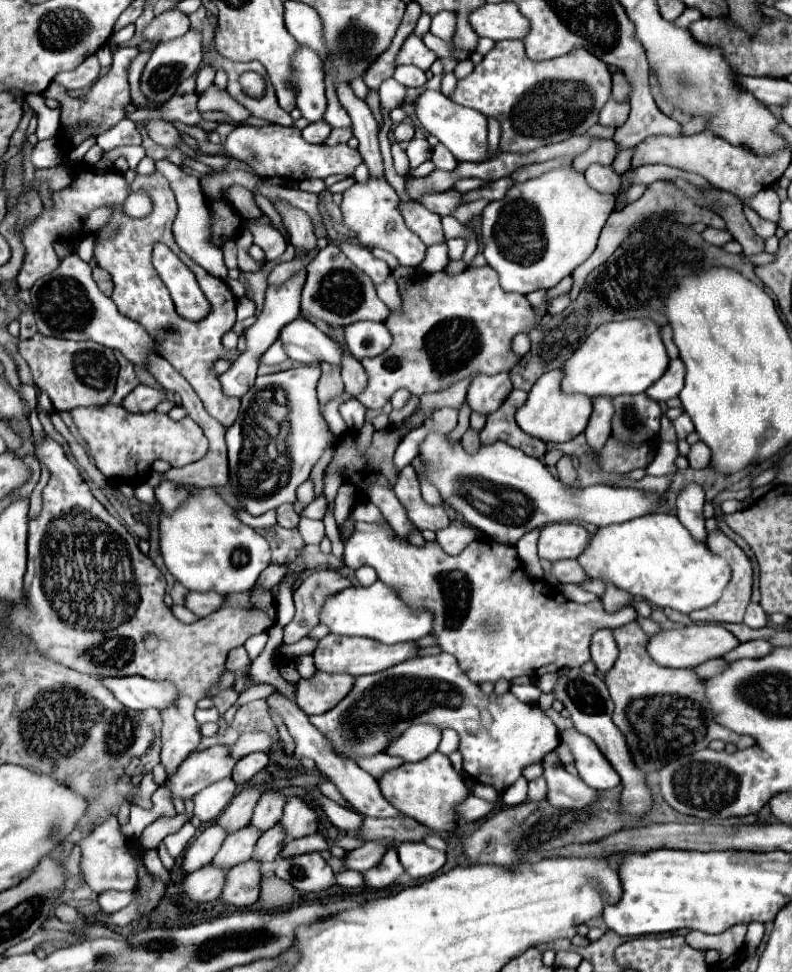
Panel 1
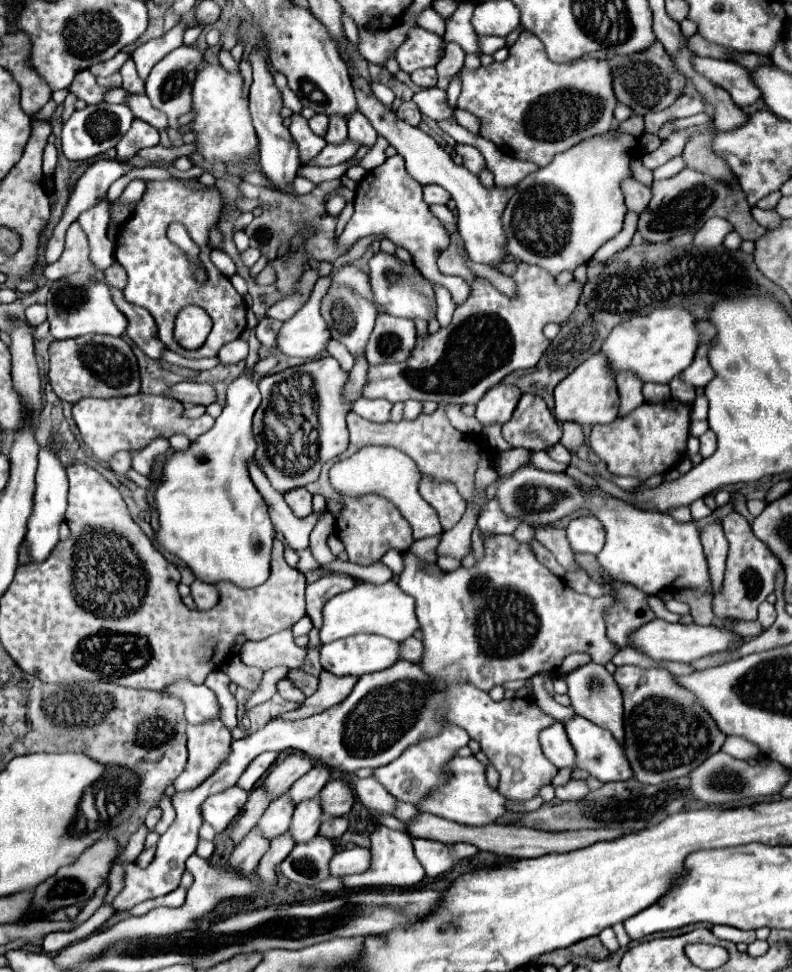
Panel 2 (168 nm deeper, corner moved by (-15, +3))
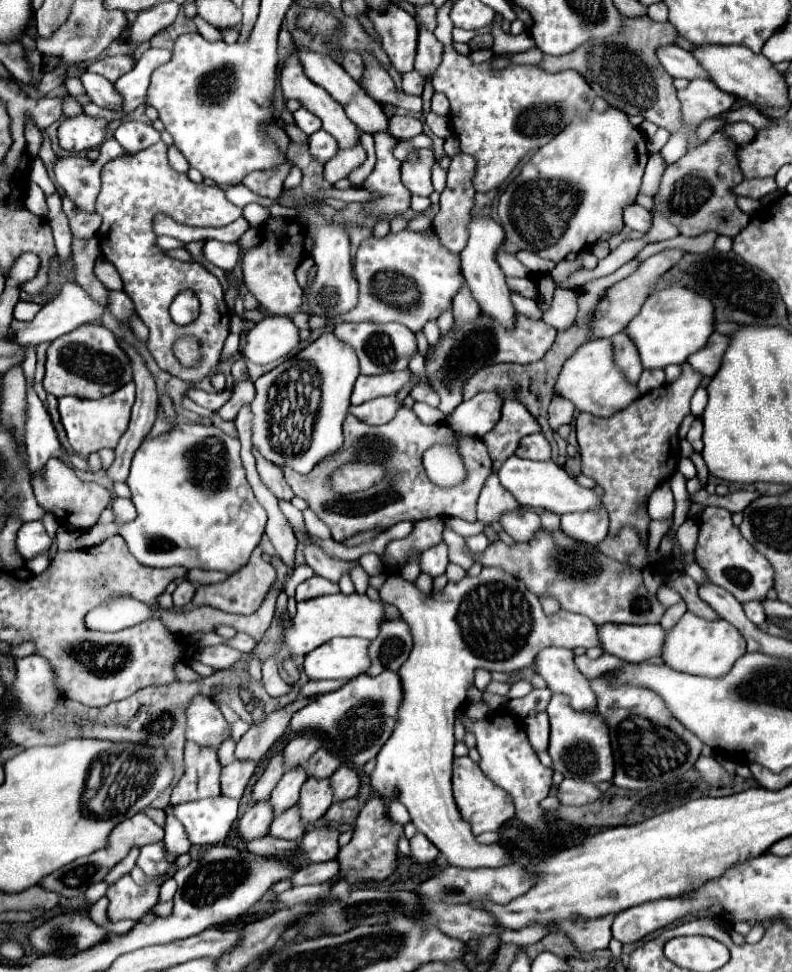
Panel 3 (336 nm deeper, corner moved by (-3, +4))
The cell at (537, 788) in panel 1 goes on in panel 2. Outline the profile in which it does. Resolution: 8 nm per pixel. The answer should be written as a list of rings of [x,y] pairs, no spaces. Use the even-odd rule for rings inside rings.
[[[570,780],[568,784],[556,788],[556,798],[560,800],[582,800],[588,794],[586,780]]]

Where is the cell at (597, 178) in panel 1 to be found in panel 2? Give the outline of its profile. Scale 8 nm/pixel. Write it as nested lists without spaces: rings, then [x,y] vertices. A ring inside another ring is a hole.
[[[630,178],[622,184],[622,192],[626,196],[626,206],[628,210],[636,212],[640,216],[640,212],[644,212],[644,208],[648,206],[648,200],[652,198],[650,188],[646,188],[644,184],[640,184],[636,178]]]

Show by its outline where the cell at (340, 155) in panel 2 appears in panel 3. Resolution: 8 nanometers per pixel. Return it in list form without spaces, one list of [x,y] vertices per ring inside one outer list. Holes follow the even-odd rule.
[[[286,161],[272,171],[254,171],[248,177],[244,177],[242,183],[260,197],[278,199],[280,193],[282,193],[282,181],[286,179],[286,175],[290,173],[292,167],[294,167],[294,163]]]

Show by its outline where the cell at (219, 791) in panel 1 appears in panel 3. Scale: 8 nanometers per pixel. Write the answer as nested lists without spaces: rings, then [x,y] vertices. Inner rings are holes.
[[[226,795],[188,801],[174,807],[176,819],[184,825],[194,845],[220,843],[228,835],[236,819],[236,811],[238,801]]]

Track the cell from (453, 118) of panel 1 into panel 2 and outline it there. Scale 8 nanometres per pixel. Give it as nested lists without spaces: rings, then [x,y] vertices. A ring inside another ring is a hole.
[[[428,88],[428,90],[420,90],[414,94],[412,102],[420,108],[422,114],[426,114],[428,118],[440,122],[444,118],[452,118],[452,108],[446,102],[446,92],[440,88]]]

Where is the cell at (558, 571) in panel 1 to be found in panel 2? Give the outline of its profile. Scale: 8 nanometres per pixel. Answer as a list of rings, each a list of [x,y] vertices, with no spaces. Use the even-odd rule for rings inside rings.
[[[540,526],[534,530],[534,538],[546,546],[558,560],[558,564],[562,564],[568,572],[574,570],[578,566],[576,558],[574,558],[574,552],[564,536],[564,530],[562,528],[554,528],[554,526]]]

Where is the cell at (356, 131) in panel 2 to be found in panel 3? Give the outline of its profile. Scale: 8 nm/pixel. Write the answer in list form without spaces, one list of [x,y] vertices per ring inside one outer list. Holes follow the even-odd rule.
[[[360,141],[350,149],[338,149],[338,153],[324,165],[324,179],[328,183],[336,183],[344,179],[352,169],[362,165],[364,159],[366,159],[366,151]]]

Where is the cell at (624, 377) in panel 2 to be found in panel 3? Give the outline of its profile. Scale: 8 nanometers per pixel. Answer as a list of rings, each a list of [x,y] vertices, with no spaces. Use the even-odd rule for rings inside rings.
[[[622,333],[612,337],[612,347],[614,347],[616,367],[620,367],[620,371],[630,383],[638,383],[642,367],[640,367],[640,357],[636,355],[636,347],[632,347],[632,343],[628,343],[628,337]]]

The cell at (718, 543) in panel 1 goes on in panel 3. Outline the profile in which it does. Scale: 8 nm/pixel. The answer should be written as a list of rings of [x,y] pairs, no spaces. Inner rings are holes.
[[[720,507],[704,509],[702,517],[698,519],[700,535],[696,543],[696,563],[706,571],[706,575],[714,585],[730,591],[740,603],[754,599],[762,601],[766,593],[774,587],[774,569],[770,561],[740,535],[730,515],[732,513],[728,509],[720,509]]]

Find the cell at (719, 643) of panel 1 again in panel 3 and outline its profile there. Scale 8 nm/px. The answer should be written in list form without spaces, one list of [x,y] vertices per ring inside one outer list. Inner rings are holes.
[[[660,623],[646,625],[616,625],[598,627],[602,651],[616,655],[628,663],[640,663],[662,653],[666,629]]]

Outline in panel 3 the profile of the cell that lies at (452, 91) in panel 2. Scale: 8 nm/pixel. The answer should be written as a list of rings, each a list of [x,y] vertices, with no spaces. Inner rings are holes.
[[[430,111],[430,113],[426,115],[426,123],[428,123],[428,127],[432,129],[432,133],[438,137],[446,139],[453,134],[449,118],[436,115],[434,111]]]

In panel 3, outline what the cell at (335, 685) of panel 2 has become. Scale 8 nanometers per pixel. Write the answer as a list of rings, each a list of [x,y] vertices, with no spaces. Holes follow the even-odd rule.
[[[300,697],[294,703],[272,711],[270,715],[266,715],[266,719],[260,725],[252,725],[242,739],[236,745],[236,757],[238,759],[256,759],[260,761],[260,757],[272,747],[272,743],[284,733],[284,729],[288,727],[292,715],[296,711],[300,711],[302,707],[306,707],[308,703],[312,703],[316,697]]]

